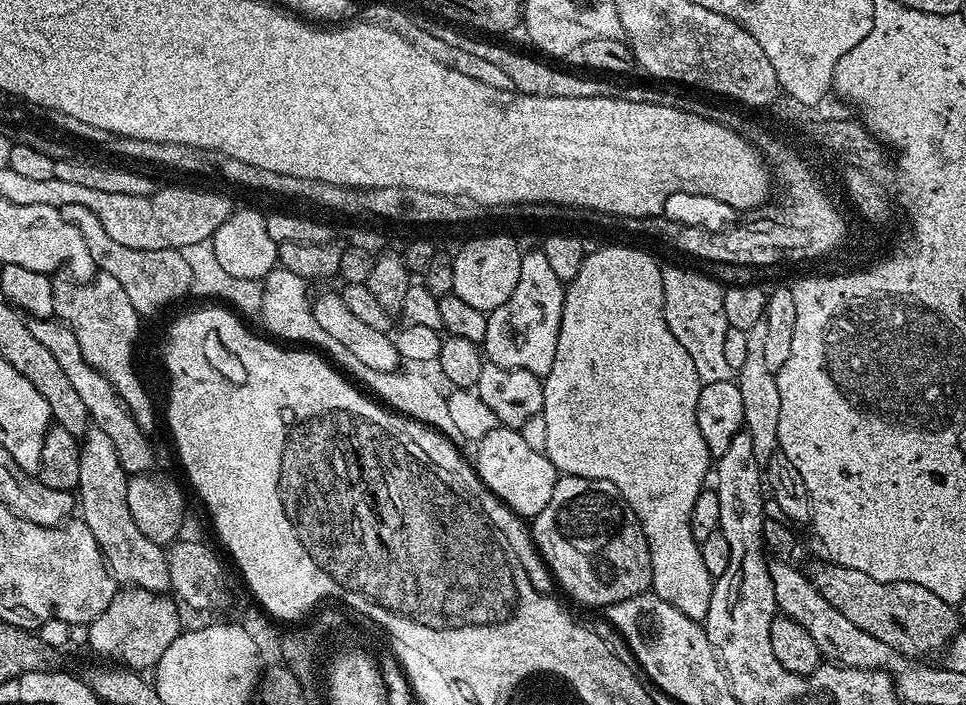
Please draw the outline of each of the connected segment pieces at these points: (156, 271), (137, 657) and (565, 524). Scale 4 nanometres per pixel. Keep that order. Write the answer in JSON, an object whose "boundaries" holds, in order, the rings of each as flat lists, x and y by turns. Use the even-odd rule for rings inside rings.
{"boundaries":[[[62,206,60,216,70,222,70,226,78,229,78,234,86,241,86,250,90,250,90,258,94,258,97,269,113,276,126,290,130,297,130,306,142,318,156,316,163,308,171,306,175,300,192,292,192,275,186,263,183,251,179,248,166,250,134,250,134,246,122,246,122,242,114,242,106,230,102,230,102,222,86,206]],[[131,586,119,589,106,610,88,625,87,645,89,649,114,659,111,661,132,671,144,672,153,669,166,648,182,631,178,610,180,611,177,601,169,595]],[[561,475,546,510,535,516,530,531,555,583,588,608,606,610,614,602,651,589,648,539,638,518,610,482]]]}

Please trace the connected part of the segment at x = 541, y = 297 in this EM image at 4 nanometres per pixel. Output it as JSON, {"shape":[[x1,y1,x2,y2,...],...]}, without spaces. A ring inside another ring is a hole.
{"shape":[[543,250,525,251,520,257,520,277,518,286,514,286,514,294,510,294,508,301,489,315,482,345,487,363,503,368,521,368,541,378,548,376,558,350,565,291,565,281,554,274]]}

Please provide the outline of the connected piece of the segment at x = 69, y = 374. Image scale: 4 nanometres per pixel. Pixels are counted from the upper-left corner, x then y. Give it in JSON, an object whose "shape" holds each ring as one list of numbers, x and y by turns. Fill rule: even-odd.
{"shape":[[53,318,50,320,32,320,28,325,30,334,54,354,58,366,62,366,66,378,70,378,70,386,78,390,78,398,82,398,82,406,86,406,89,421,110,438,114,444,114,450,118,454,118,462,122,464,125,472,129,474,148,474,152,468,152,444,148,441,149,433,138,426,138,422,132,417,132,412,126,406,126,402,110,386,110,382,105,376,98,374,92,366,82,358,82,350,78,350,78,338,66,325]]}

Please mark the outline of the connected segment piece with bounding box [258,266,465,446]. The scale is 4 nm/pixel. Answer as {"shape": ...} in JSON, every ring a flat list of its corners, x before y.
{"shape":[[277,266,264,277,262,283,264,293,262,294,262,306,258,316,259,319,264,319,264,324,273,332,273,334,271,333,273,337,281,336,281,338,276,338,284,342,299,342,304,346,315,346,317,349,325,348,325,350,320,350,327,353,337,365,344,364,345,369,343,368,343,371,345,373,353,372,353,374,348,374,355,377,369,393,377,392,377,394,372,394,379,397,389,409,412,417,413,420,420,420,429,428,433,428,435,432,441,432,452,444,460,446,465,443,464,436,457,429,457,425,450,414,447,406,448,399,444,392,443,394,440,393,432,384,420,384,420,380,416,376,400,376,399,371,379,372,362,366,362,362,358,362,358,358,354,358,354,354,350,354,350,350,346,350,346,346,342,346,342,342,330,338,330,334,326,334,326,330,322,330,322,326,318,326,316,315,312,313,312,300,310,295,308,296,309,285,302,278,298,278,298,274,290,274,290,270]]}

